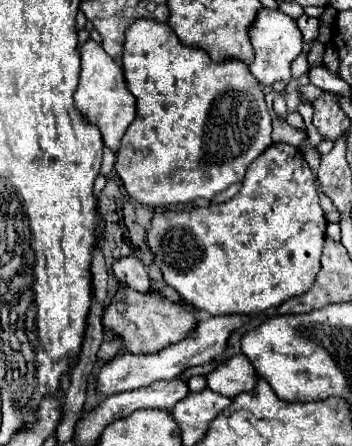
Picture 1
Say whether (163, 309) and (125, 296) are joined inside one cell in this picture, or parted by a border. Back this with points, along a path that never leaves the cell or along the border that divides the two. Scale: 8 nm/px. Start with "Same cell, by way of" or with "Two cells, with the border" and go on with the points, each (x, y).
Same cell, by way of (144, 298)

